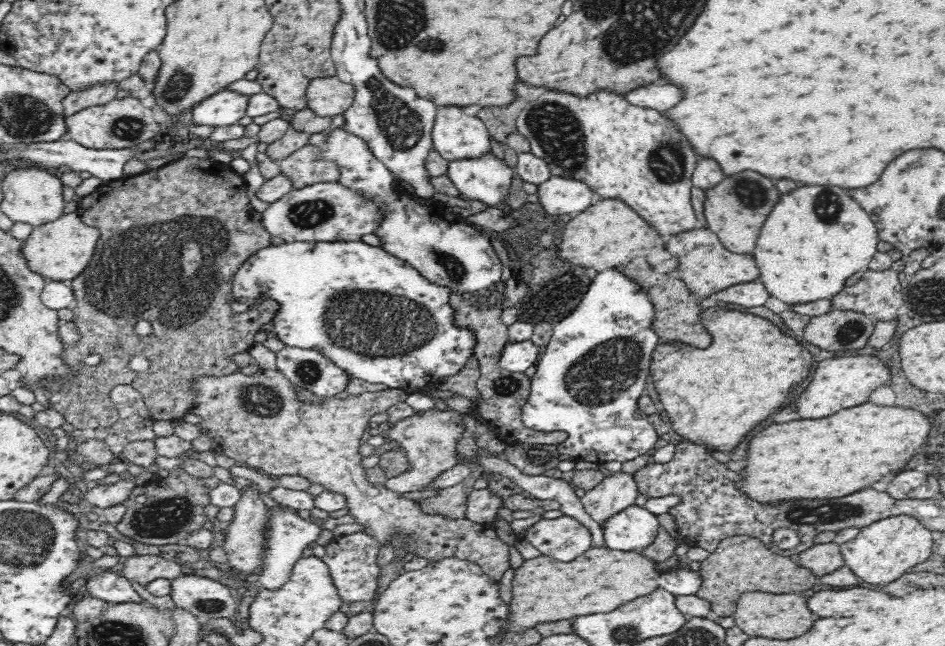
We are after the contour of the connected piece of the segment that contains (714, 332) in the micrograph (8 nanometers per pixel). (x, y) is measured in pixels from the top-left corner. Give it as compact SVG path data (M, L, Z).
M716 306L705 309L704 312L701 312L700 318L704 320L704 328L708 328L708 332L710 332L710 336L712 336L710 348L706 348L706 350L696 350L696 348L692 348L692 346L674 344L674 342L672 342L672 344L659 344L656 352L653 354L654 358L651 360L650 375L656 386L656 391L660 396L660 401L664 404L664 409L668 413L668 417L670 417L670 428L673 429L674 432L678 433L682 438L687 438L687 440L692 443L704 446L710 452L728 452L740 444L754 426L758 426L760 422L764 422L764 420L786 400L786 396L788 396L788 392L790 392L790 388L792 388L794 384L800 384L800 382L808 378L808 372L810 372L810 366L812 364L812 355L794 338L783 334L772 322L758 315L740 312L734 309L722 310L719 306Z

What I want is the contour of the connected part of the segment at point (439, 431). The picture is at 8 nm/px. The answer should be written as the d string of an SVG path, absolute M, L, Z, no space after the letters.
M428 410L422 416L410 416L402 422L390 426L387 438L390 444L395 444L404 449L410 469L404 470L402 474L389 478L386 488L394 492L411 492L413 495L417 490L426 490L443 472L454 468L459 463L454 458L457 452L457 440L462 438L464 426L460 413L448 410L448 412L438 412L438 410Z

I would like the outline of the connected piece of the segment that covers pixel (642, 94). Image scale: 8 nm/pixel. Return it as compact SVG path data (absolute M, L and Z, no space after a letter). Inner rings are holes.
M658 80L654 84L648 84L644 88L636 88L632 92L628 92L624 98L634 104L634 106L642 106L642 108L654 108L654 110L668 110L674 104L680 102L680 90L672 84L666 84L666 80Z

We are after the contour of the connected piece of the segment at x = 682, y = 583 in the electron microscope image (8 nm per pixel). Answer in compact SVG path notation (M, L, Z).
M689 564L670 568L658 576L658 586L674 596L696 595L701 584L701 574Z

